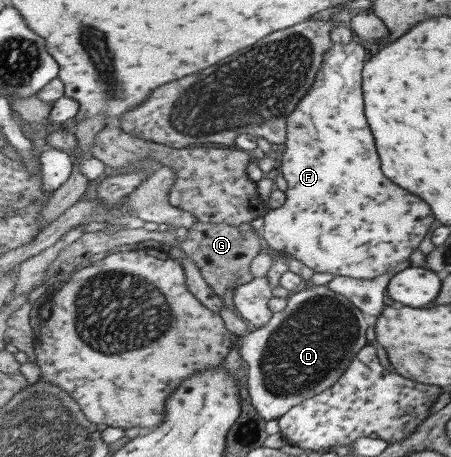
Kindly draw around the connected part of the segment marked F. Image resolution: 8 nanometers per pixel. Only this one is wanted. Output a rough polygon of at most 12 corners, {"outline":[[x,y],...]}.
{"outline":[[362,42],[288,119],[265,244],[375,279],[435,223],[387,179]]}

